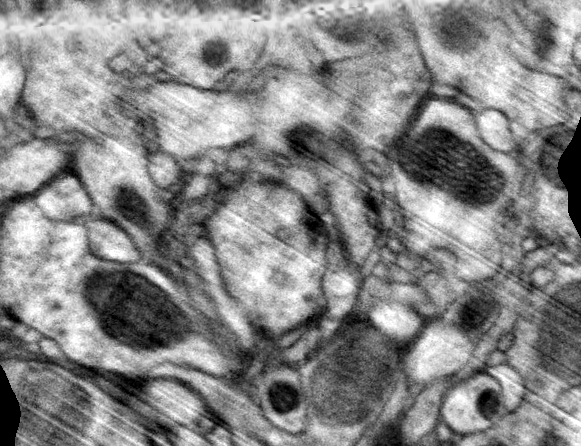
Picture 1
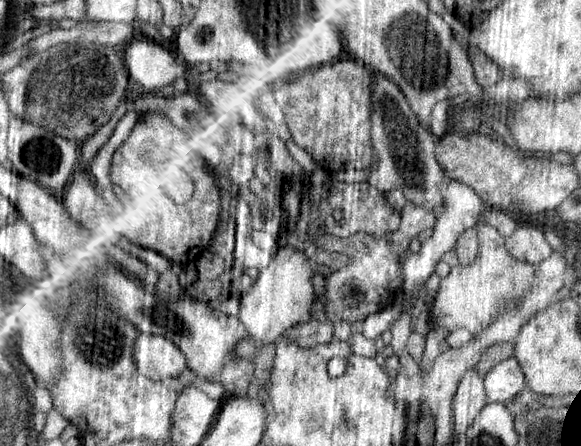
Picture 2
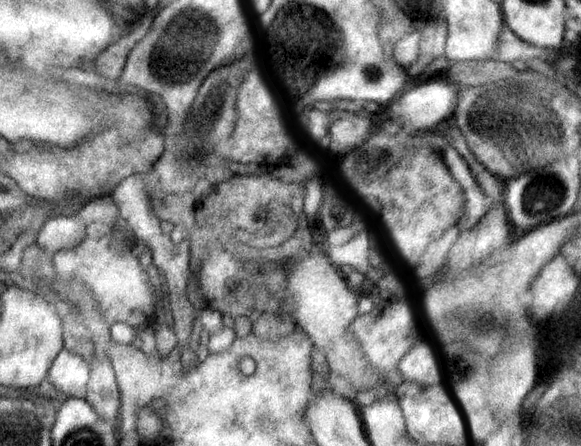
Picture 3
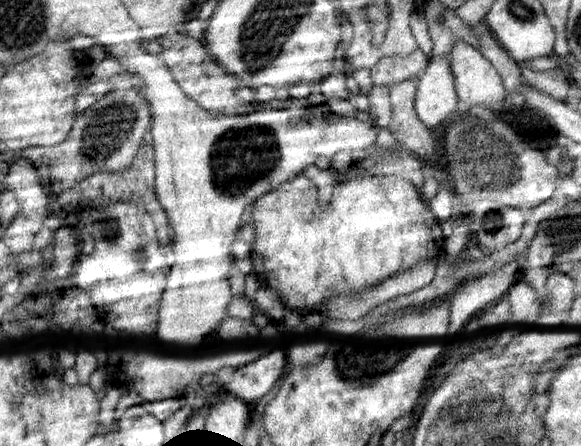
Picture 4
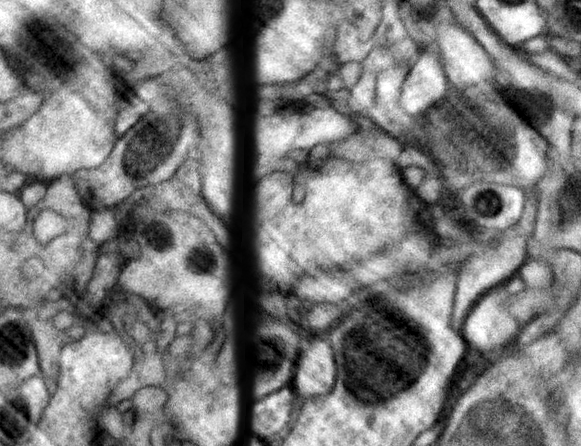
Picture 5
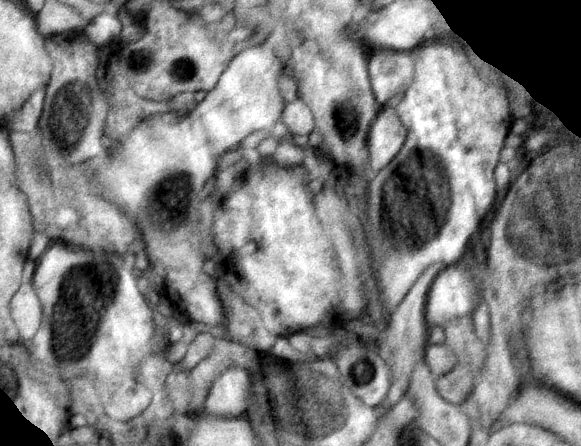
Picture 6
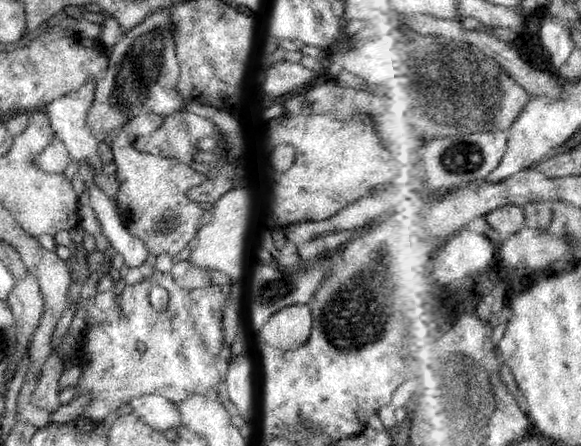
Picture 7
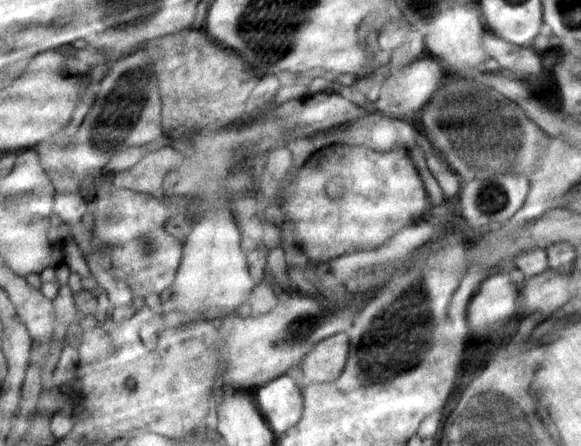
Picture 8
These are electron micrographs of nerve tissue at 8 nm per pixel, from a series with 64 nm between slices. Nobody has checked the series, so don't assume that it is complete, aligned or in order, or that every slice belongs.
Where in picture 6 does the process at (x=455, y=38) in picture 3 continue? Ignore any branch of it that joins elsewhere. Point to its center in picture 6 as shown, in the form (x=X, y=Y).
(x=215, y=440)

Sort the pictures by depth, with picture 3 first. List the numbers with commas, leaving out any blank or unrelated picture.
3, 2, 7, 8, 1, 6, 5, 4

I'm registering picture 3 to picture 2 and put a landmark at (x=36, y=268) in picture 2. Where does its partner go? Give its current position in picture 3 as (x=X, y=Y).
(x=535, y=311)

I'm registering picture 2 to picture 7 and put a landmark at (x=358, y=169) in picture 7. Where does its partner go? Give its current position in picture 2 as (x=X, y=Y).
(x=132, y=173)

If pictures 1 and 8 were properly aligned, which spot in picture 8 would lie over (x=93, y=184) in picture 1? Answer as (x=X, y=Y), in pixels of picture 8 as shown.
(x=267, y=373)

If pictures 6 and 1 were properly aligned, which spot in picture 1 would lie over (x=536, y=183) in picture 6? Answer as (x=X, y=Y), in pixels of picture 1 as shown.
(x=28, y=376)

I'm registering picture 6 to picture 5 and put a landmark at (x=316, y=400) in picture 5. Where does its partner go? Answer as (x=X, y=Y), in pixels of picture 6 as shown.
(x=405, y=116)

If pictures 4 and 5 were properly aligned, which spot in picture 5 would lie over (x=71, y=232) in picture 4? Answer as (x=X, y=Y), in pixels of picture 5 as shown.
(x=118, y=243)

